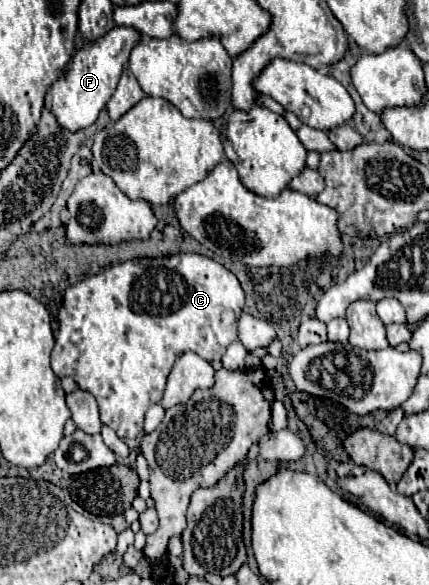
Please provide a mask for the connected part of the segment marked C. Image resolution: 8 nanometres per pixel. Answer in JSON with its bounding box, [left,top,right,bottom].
[52,252,244,440]

